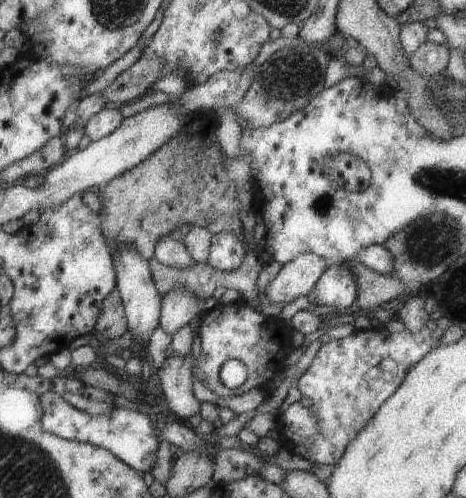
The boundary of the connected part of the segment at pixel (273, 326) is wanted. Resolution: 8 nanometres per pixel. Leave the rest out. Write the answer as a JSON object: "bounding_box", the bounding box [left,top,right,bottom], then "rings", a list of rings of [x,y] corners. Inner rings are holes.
{"bounding_box":[192,298,293,397],"rings":[[[242,298],[233,303],[216,303],[211,309],[199,315],[196,335],[199,336],[199,357],[192,365],[193,379],[201,381],[209,391],[221,397],[242,395],[250,389],[265,390],[269,381],[278,374],[292,345],[293,331],[279,317],[267,317],[252,308]],[[229,359],[237,359],[246,367],[247,379],[236,388],[228,388],[219,381],[219,367]]]}

